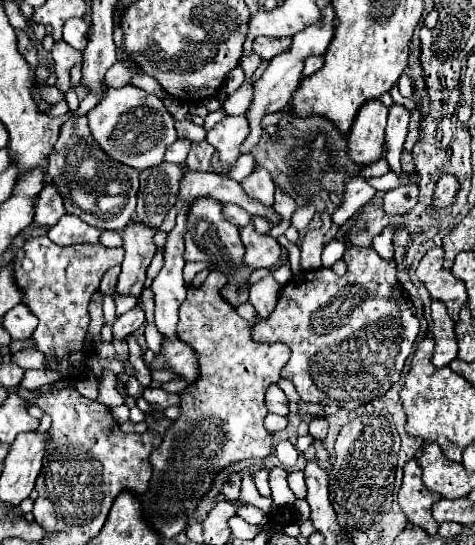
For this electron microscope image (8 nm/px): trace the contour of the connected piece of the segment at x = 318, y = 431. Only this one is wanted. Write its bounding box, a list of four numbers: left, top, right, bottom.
[310,416,328,440]

